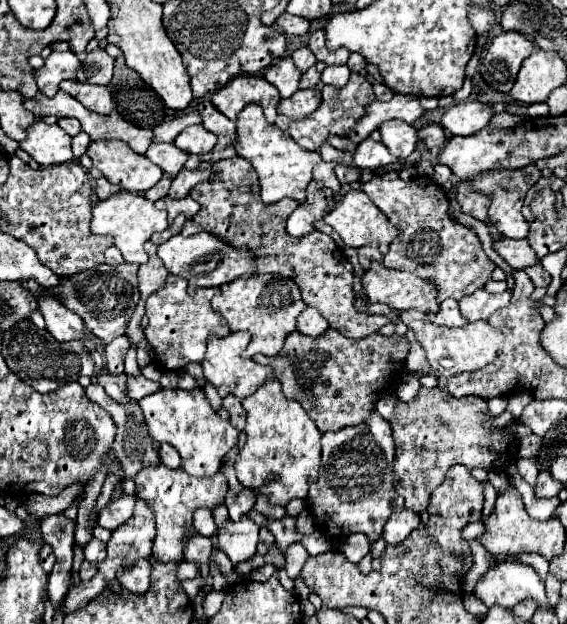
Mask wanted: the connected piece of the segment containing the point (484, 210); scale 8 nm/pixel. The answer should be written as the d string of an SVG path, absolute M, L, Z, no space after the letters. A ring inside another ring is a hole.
M462 180L460 182L456 200L458 200L458 204L460 204L460 208L462 208L464 214L468 214L468 216L472 216L476 220L482 220L482 222L488 220L490 198L484 196L484 194L480 194L480 192L472 192L468 180Z

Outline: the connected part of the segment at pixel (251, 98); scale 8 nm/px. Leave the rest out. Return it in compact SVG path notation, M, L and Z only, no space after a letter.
M240 74L238 78L230 80L222 90L216 90L210 96L210 100L232 122L236 120L238 112L246 104L256 102L264 108L264 116L272 124L278 116L278 102L282 98L280 98L278 90L274 90L274 86L270 86L270 82L266 82L266 78L262 74Z

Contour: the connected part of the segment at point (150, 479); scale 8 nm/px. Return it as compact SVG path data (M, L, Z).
M164 464L160 466L148 466L144 468L136 478L136 496L146 500L146 504L154 510L156 516L156 538L152 556L160 562L180 562L184 552L184 536L186 532L194 530L192 526L192 514L198 508L214 508L224 504L224 496L228 490L228 480L222 472L218 472L214 478L194 478L188 476L182 468L170 470Z

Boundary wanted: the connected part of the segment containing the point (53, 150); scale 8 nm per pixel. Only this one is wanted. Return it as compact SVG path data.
M36 120L26 130L26 140L20 142L20 148L28 152L44 168L74 158L70 150L70 136L58 124L48 126L40 120Z

